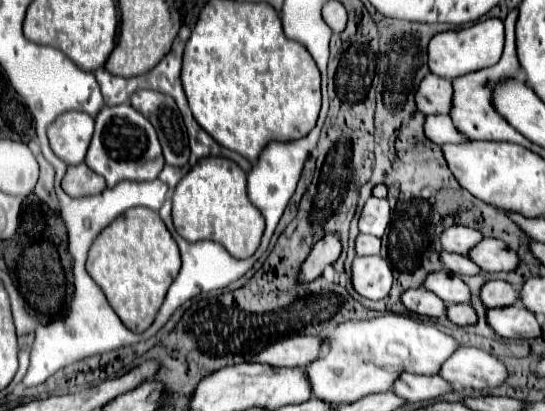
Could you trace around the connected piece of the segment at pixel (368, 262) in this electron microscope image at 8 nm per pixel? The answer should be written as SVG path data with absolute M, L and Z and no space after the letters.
M357 256L353 262L353 286L369 298L381 300L389 294L393 284L393 272L381 256Z

